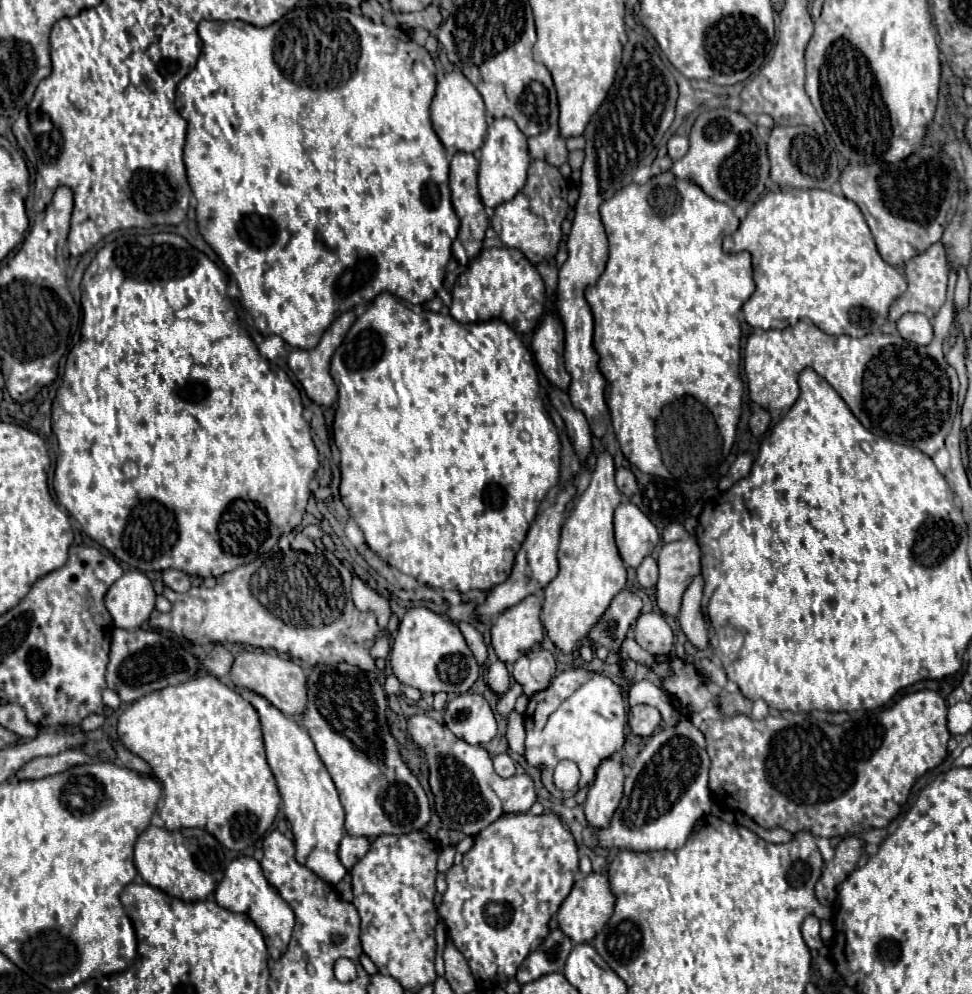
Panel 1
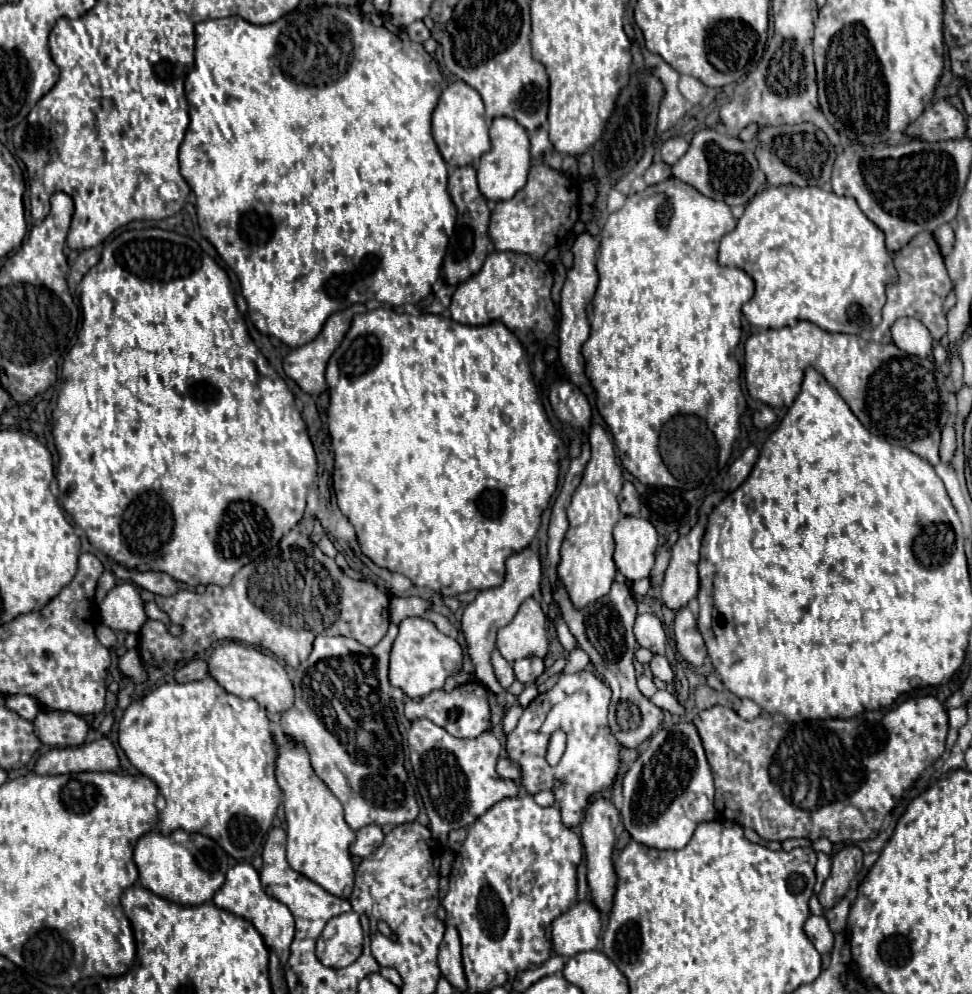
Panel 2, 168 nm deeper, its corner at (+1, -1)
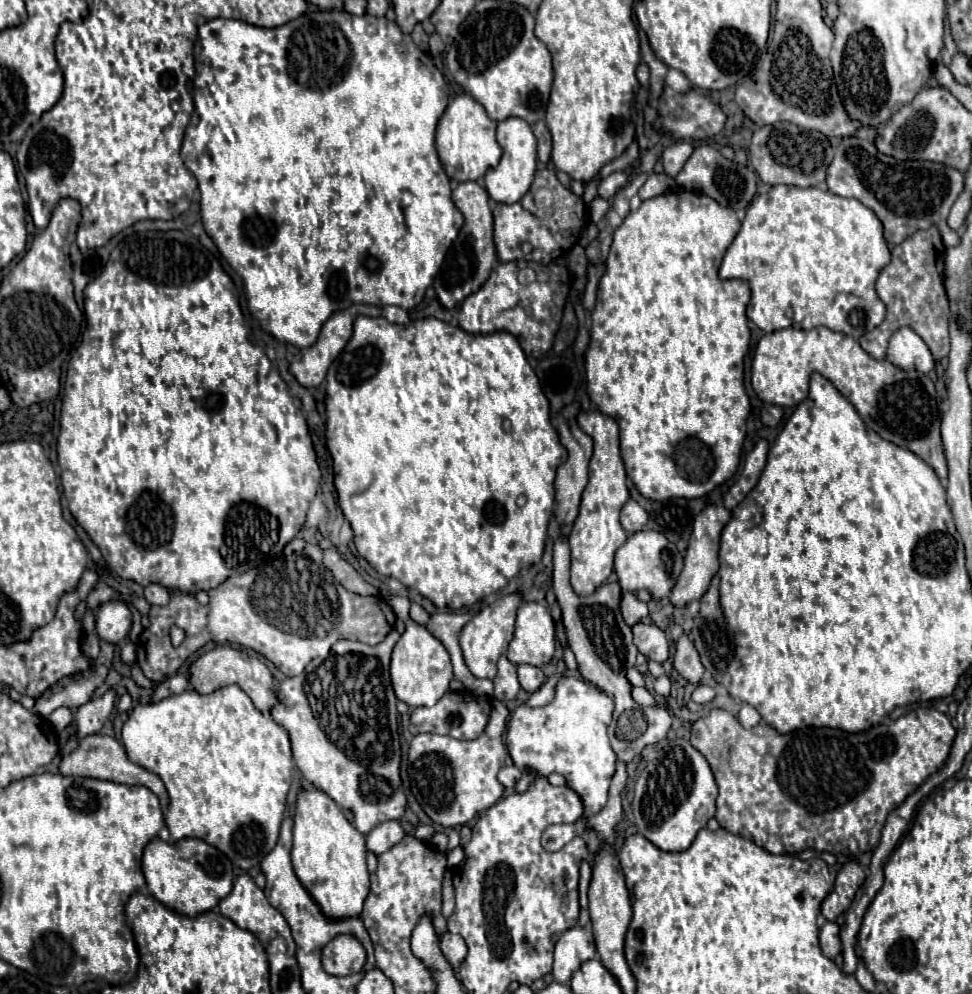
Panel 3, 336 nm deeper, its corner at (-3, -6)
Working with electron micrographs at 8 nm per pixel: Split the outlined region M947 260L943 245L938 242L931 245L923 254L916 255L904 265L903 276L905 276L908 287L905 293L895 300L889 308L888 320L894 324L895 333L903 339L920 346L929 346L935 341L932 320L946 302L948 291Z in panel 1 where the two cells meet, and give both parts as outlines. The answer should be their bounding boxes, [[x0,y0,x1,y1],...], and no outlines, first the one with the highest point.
[[889,242,948,324],[894,313,935,346]]

